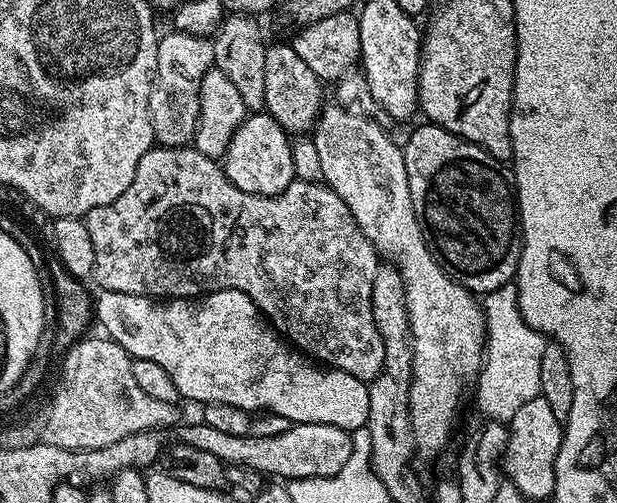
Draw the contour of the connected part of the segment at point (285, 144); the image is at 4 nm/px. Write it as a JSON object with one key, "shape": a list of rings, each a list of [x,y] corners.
{"shape":[[[253,112],[242,122],[235,136],[231,136],[231,144],[223,159],[223,169],[235,188],[269,198],[272,194],[283,193],[295,180],[292,151],[293,143],[287,131],[268,112]]]}

